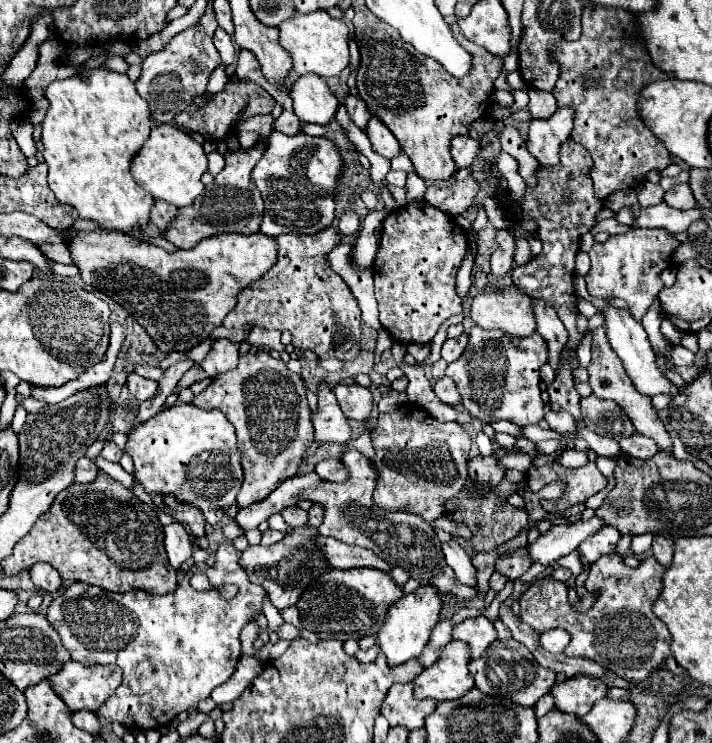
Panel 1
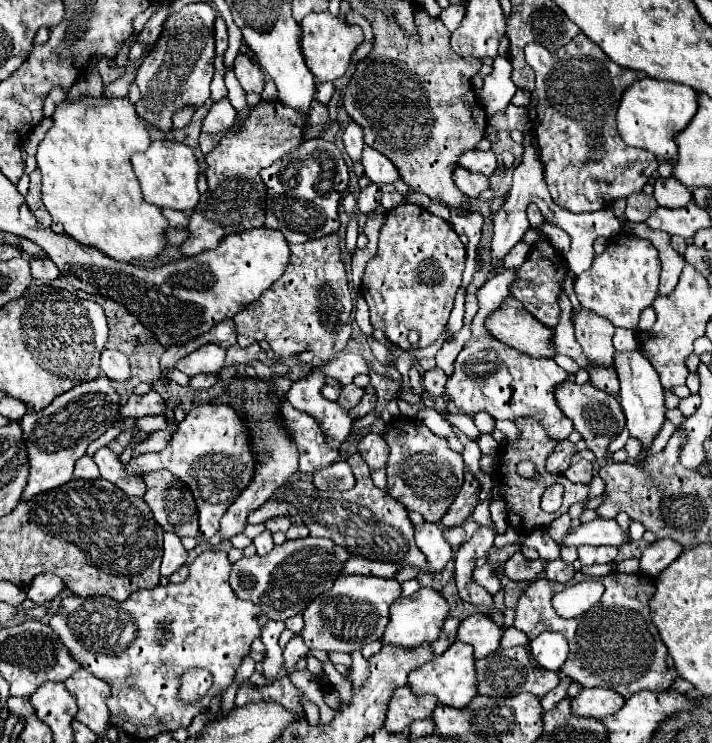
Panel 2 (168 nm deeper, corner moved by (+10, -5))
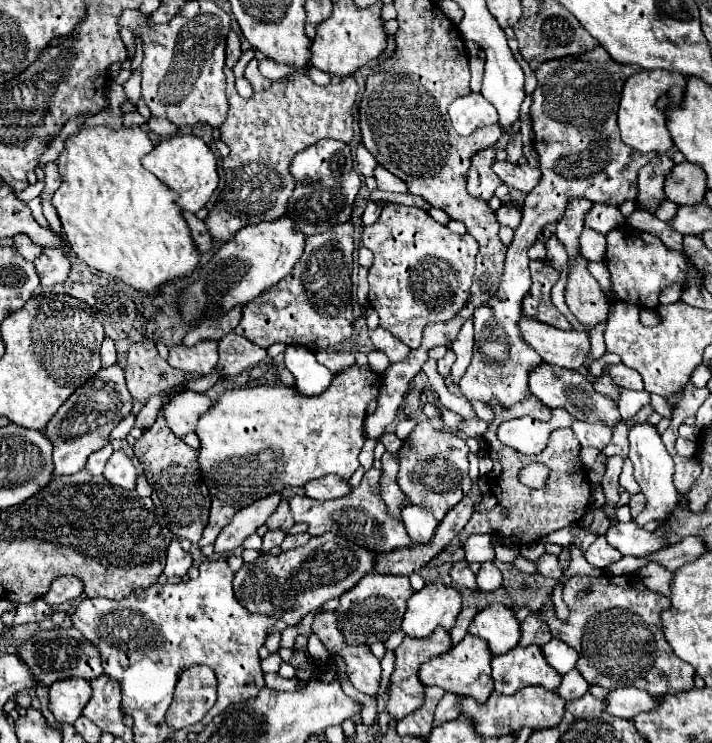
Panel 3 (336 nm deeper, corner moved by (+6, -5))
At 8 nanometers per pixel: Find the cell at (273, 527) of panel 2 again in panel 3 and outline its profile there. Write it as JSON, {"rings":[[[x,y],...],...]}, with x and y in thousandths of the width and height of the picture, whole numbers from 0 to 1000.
{"rings":[[[396,673],[390,678],[385,692],[376,697],[374,708],[376,708],[376,713],[399,713],[399,716],[404,716],[413,708],[413,697],[407,692],[407,681],[402,673]]]}

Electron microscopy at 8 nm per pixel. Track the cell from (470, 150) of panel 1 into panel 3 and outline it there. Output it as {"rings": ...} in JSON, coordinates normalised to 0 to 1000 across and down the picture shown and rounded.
{"rings":[[[735,197],[735,207],[742,213],[742,221],[716,221],[716,218],[694,218],[694,231],[705,240],[708,248],[730,256],[730,258],[747,258],[750,250],[758,245],[758,226],[756,226],[756,209],[747,197]]]}

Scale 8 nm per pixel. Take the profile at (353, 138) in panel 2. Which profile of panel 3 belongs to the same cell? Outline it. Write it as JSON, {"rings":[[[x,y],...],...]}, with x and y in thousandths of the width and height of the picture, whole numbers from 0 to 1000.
{"rings":[[[506,194],[500,202],[500,218],[503,218],[503,231],[508,237],[525,237],[525,226],[528,226],[528,215],[525,210]]]}

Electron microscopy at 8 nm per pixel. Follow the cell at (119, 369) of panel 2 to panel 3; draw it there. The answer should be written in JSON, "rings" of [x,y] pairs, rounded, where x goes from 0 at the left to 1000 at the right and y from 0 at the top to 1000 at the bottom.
{"rings":[[[146,455],[143,468],[140,468],[140,479],[143,479],[143,493],[154,493],[163,487],[163,468],[157,455]]]}

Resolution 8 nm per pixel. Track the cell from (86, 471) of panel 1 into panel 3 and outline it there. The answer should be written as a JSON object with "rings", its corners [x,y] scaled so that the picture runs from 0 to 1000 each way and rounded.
{"rings":[[[149,598],[146,603],[140,603],[138,608],[132,608],[126,616],[124,616],[124,624],[121,624],[121,633],[126,635],[126,638],[132,638],[132,641],[138,641],[138,638],[143,638],[146,635],[146,627],[149,627],[149,622],[152,622],[152,616],[157,614],[157,598]]]}

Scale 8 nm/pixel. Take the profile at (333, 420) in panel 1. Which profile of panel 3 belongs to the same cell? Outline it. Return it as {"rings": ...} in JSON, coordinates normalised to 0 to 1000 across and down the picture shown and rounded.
{"rings":[[[534,471],[521,472],[515,476],[518,480],[520,493],[527,501],[539,501],[545,493],[548,493],[548,485],[542,482],[542,476],[539,474],[534,474]]]}

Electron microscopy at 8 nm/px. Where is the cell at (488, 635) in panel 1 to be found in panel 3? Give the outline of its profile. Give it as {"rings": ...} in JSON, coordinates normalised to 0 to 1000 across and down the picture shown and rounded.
{"rings":[[[694,810],[669,826],[657,851],[683,861],[691,880],[708,880],[728,869],[730,837],[719,818]]]}

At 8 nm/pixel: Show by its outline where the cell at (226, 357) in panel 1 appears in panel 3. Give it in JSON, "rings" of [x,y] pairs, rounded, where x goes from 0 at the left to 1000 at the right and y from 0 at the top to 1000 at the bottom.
{"rings":[[[284,458],[272,466],[242,466],[236,476],[236,490],[242,495],[253,495],[258,501],[295,503],[306,487],[306,460]]]}

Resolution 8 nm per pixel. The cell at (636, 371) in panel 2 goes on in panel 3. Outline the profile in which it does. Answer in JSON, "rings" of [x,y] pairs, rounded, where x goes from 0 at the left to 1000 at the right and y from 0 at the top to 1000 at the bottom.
{"rings":[[[896,571],[885,576],[885,619],[890,624],[890,641],[896,646],[896,651],[902,654],[902,665],[907,668],[907,684],[902,686],[902,692],[896,697],[890,697],[890,703],[896,708],[904,708],[910,703],[935,703],[941,694],[941,684],[947,689],[947,684],[952,681],[952,662],[944,651],[944,638],[947,638],[947,622],[941,616],[941,611],[935,608],[935,600],[930,598],[930,590],[924,587],[924,581],[919,581],[919,573],[913,571]]]}

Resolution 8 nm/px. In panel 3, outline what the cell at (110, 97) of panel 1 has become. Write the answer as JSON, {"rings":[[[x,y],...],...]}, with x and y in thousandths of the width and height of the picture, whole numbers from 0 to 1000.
{"rings":[[[135,170],[112,175],[90,191],[90,205],[81,213],[90,242],[73,266],[101,339],[126,361],[157,369],[211,401],[228,382],[267,371],[281,353],[281,339],[267,318],[256,280],[247,275],[250,261],[233,253],[216,234],[202,229],[197,218],[208,205],[213,205],[213,199],[216,194],[199,172],[169,172],[160,178],[154,172]]]}

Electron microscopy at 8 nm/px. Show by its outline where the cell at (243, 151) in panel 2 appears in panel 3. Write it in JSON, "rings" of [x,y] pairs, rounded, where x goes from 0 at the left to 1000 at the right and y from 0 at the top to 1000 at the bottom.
{"rings":[[[315,92],[317,100],[317,129],[320,129],[320,159],[317,167],[309,172],[309,186],[323,197],[323,210],[315,213],[315,253],[309,256],[301,280],[295,283],[289,293],[289,304],[301,323],[323,323],[334,310],[351,301],[362,301],[368,296],[382,296],[404,283],[404,269],[410,264],[410,256],[416,250],[413,237],[407,234],[407,221],[410,213],[433,199],[435,194],[447,191],[449,186],[469,186],[478,191],[492,194],[497,175],[494,175],[494,143],[503,127],[503,113],[497,105],[480,105],[475,116],[447,116],[441,113],[430,100],[424,97],[410,97],[396,108],[382,110],[382,116],[371,124],[357,124],[354,132],[340,132],[331,124],[329,116],[329,100],[323,92]]]}

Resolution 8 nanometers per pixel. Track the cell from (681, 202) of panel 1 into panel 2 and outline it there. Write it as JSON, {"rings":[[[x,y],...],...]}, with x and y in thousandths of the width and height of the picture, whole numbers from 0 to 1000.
{"rings":[[[921,240],[919,245],[919,266],[924,277],[933,280],[958,280],[972,269],[972,258],[952,248],[947,240]]]}

